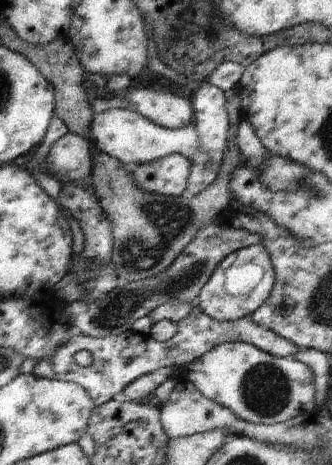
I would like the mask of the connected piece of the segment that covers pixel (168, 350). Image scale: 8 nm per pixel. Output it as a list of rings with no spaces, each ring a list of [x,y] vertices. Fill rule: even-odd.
[[[194,307],[190,316],[180,320],[177,324],[176,335],[166,342],[154,340],[146,330],[133,329],[106,338],[92,338],[73,331],[66,344],[58,348],[52,358],[44,358],[36,364],[32,374],[38,378],[74,382],[78,386],[82,386],[96,407],[116,399],[134,380],[158,371],[160,368],[168,368],[168,366],[181,368],[223,343],[244,342],[252,344],[259,350],[280,358],[293,357],[294,354],[298,354],[302,350],[300,346],[252,322],[248,317],[236,321],[216,321],[204,314],[199,307]],[[81,350],[90,352],[94,359],[87,368],[78,366],[74,361],[74,355]]]

